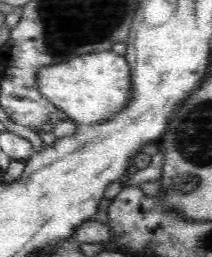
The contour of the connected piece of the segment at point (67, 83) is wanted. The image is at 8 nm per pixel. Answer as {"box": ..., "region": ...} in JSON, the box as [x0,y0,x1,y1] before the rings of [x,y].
{"box":[35,50,131,125],"region":[[[99,50],[41,66],[36,71],[35,82],[43,96],[72,122],[90,125],[109,119],[127,105],[131,72],[125,57],[112,50]]]}

